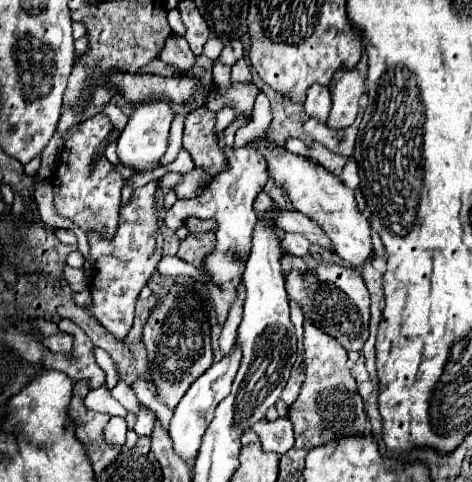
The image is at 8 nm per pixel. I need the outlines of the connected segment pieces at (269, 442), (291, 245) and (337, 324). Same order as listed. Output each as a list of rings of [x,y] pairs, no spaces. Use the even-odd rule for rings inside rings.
[[[280,417],[272,423],[262,419],[252,425],[252,431],[260,437],[264,451],[274,451],[278,455],[284,455],[294,445],[292,423],[286,417]]]
[[[286,233],[284,239],[280,239],[280,245],[282,249],[288,249],[292,255],[298,255],[298,257],[306,255],[310,249],[310,241],[298,233]]]
[[[320,263],[320,275],[316,271],[292,269],[286,277],[286,291],[296,301],[306,319],[314,319],[322,331],[334,337],[346,351],[360,351],[368,339],[370,297],[366,283],[358,269],[342,267],[338,263]]]

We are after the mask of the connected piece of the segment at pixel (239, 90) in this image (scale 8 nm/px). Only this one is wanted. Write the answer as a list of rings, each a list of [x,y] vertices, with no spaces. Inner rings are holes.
[[[234,83],[230,89],[218,87],[216,93],[210,93],[210,97],[206,99],[206,107],[218,111],[224,105],[232,105],[236,109],[236,113],[250,115],[256,95],[258,95],[258,87],[254,83],[250,83],[250,85]]]

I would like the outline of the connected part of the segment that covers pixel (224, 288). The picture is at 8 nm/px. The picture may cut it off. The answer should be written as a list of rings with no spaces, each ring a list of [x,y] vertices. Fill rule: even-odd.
[[[252,147],[242,149],[222,149],[228,165],[226,171],[218,173],[208,187],[202,191],[198,199],[180,199],[176,207],[171,207],[163,217],[163,223],[172,230],[177,230],[189,217],[200,219],[212,219],[216,221],[216,247],[206,259],[202,261],[200,273],[206,275],[206,281],[202,281],[208,287],[208,295],[218,295],[218,323],[224,325],[228,311],[232,303],[238,297],[236,287],[242,285],[242,271],[246,269],[246,259],[250,255],[250,243],[252,243],[252,231],[258,221],[252,203],[254,197],[262,191],[264,183],[268,181],[266,173],[266,159],[256,153]]]

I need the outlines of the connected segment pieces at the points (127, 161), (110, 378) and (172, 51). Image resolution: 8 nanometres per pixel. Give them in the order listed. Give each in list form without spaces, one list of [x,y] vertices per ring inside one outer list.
[[[152,101],[152,103],[140,105],[130,115],[128,125],[118,137],[118,149],[116,149],[118,161],[128,169],[132,169],[132,173],[146,173],[160,167],[160,159],[168,147],[168,131],[170,131],[172,119],[174,119],[174,113],[166,101]]]
[[[97,346],[94,349],[94,356],[98,365],[106,373],[106,385],[112,390],[117,383],[117,376],[112,359],[105,350]]]
[[[176,37],[166,39],[166,47],[162,49],[160,59],[164,63],[170,63],[170,65],[178,67],[182,73],[192,71],[194,63],[196,63],[196,55],[190,51],[186,39],[176,39]]]

